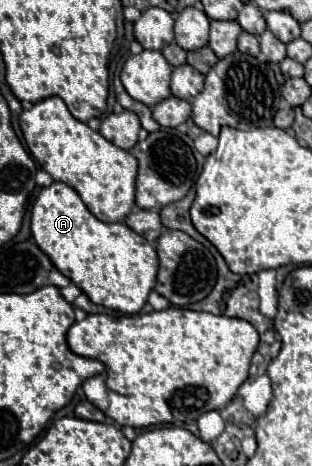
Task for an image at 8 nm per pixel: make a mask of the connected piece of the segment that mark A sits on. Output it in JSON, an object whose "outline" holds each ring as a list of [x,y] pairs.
{"outline":[[[52,183],[40,191],[30,227],[38,247],[92,303],[132,315],[148,301],[158,273],[156,249],[126,223],[104,223],[96,219],[70,185]]]}

